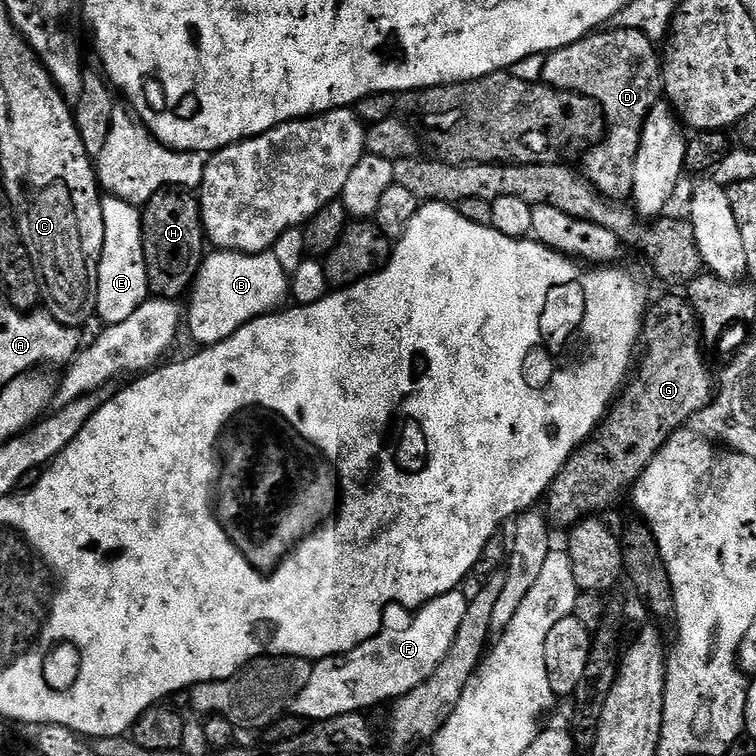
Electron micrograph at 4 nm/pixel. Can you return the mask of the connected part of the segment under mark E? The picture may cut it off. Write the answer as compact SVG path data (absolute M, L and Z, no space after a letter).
M109 195L104 200L104 225L106 238L102 246L102 258L98 266L98 306L96 316L104 319L105 325L126 322L138 306L149 299L146 258L142 230L142 212L135 204L128 204L117 196Z

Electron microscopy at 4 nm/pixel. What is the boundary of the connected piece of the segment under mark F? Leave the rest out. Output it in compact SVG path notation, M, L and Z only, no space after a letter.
M460 590L447 592L427 600L413 612L398 604L389 604L377 636L342 656L328 656L313 663L310 682L306 682L306 690L296 699L295 715L315 722L338 714L364 712L383 700L395 702L414 690L414 686L426 682L426 678L438 670L442 658L450 654L454 634L458 634L458 626L462 626L462 618L466 618L469 597L462 593Z

